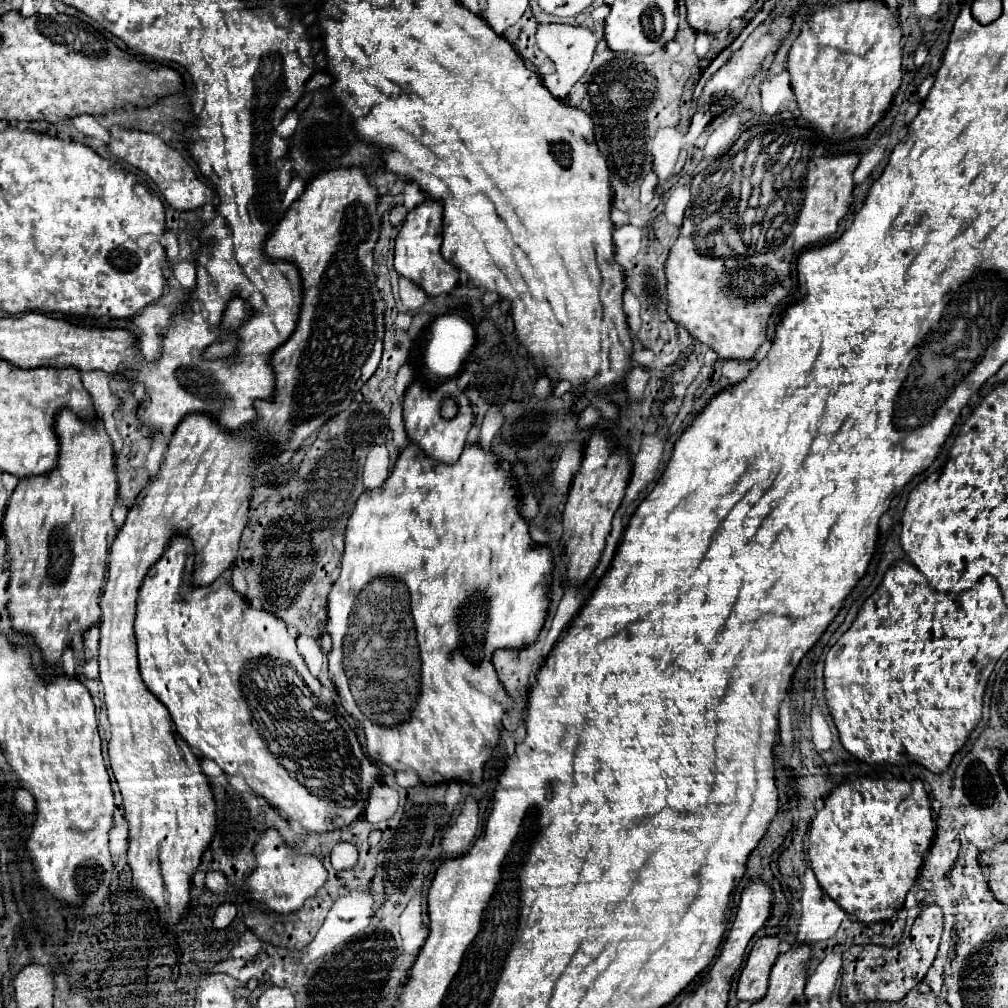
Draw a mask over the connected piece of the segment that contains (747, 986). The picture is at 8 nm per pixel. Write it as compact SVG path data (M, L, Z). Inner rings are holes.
M760 938L750 950L750 956L746 960L746 966L738 980L738 998L748 1002L758 1002L764 998L768 990L768 976L770 970L780 954L780 940L778 938Z

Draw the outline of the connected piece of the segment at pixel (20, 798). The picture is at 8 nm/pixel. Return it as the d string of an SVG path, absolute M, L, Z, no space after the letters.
M18 789L14 795L15 804L25 813L32 814L33 808L36 811L35 800L33 796L25 789Z

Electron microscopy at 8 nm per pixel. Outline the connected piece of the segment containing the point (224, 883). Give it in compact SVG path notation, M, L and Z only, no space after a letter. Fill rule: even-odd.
M216 870L206 872L205 884L212 892L218 892L218 894L222 894L222 892L226 892L230 888L226 876L222 876L222 872L216 872Z

